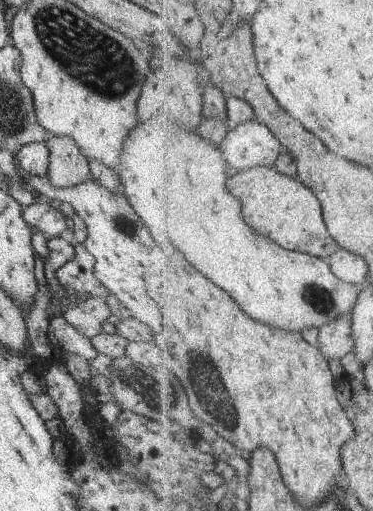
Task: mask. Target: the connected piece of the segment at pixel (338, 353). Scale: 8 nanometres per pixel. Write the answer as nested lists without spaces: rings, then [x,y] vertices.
[[[344,314],[319,329],[317,345],[327,359],[342,359],[349,351],[354,351],[353,333],[353,317]]]

